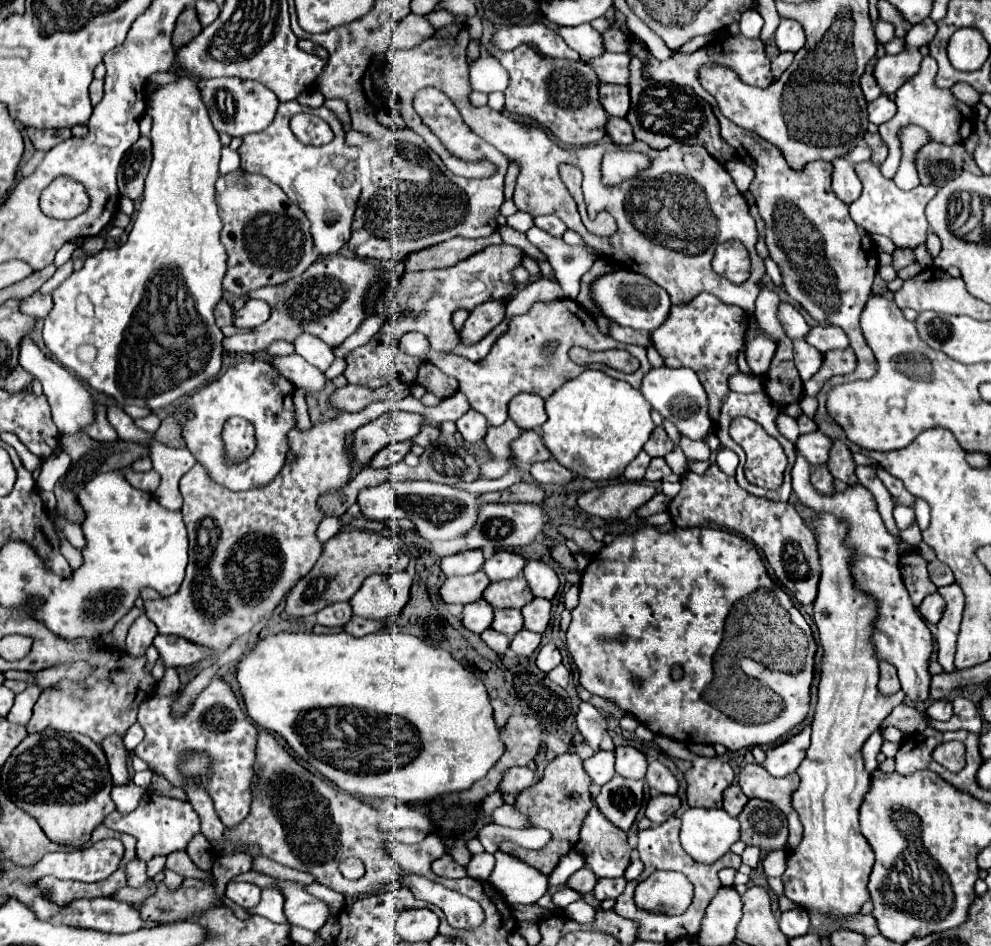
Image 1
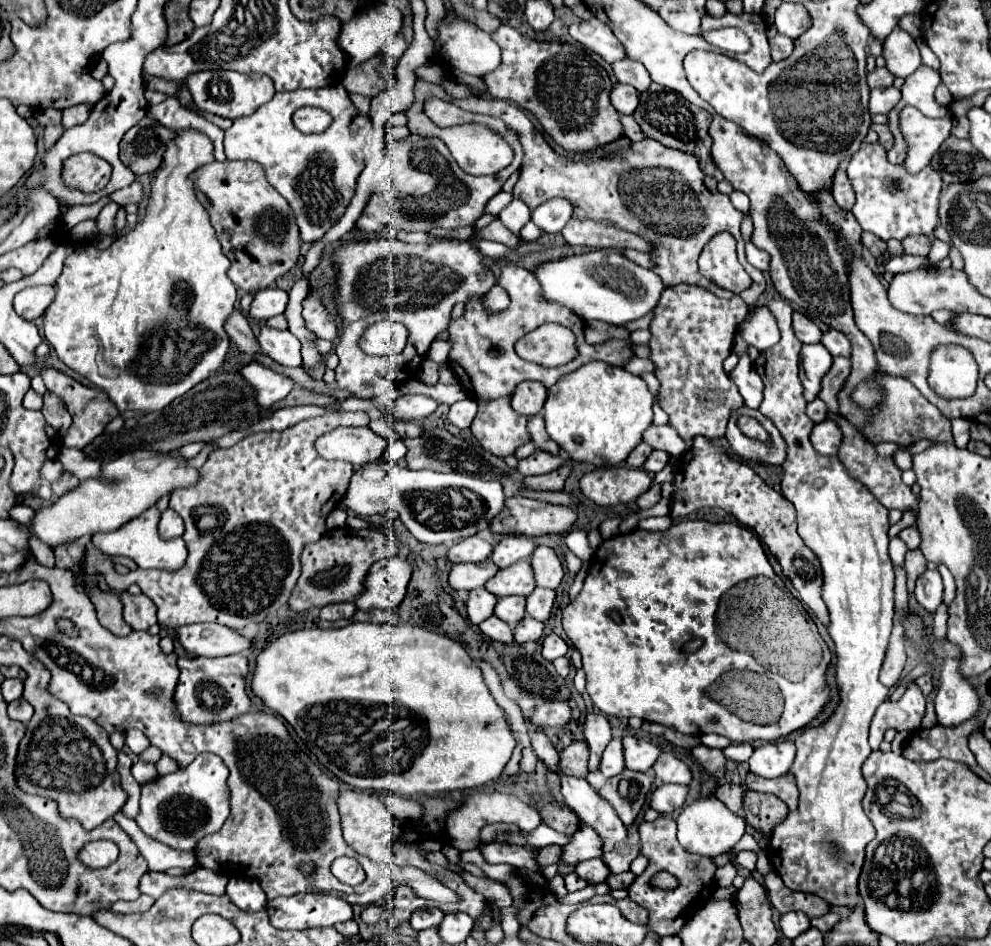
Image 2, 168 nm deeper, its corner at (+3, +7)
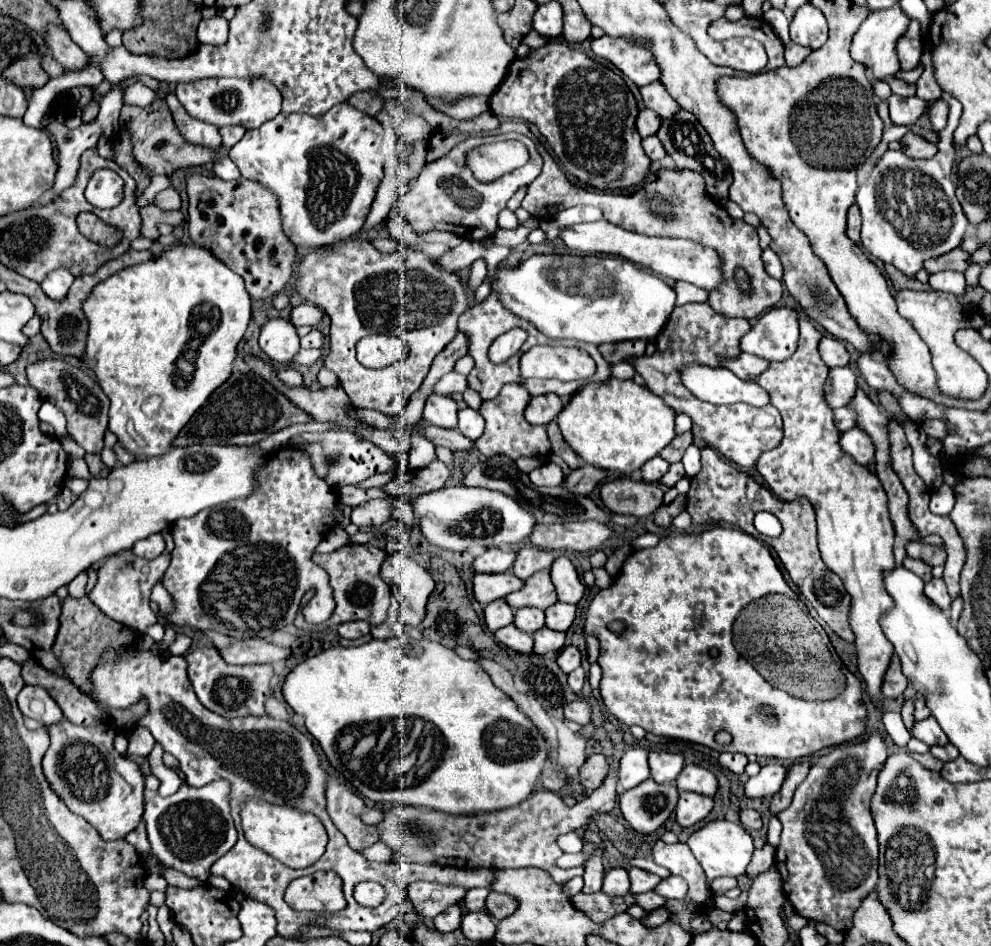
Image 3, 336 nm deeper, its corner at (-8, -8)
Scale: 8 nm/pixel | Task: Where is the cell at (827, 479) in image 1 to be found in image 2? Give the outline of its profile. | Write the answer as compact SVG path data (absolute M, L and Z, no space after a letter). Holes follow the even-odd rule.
M769 301L767 303L769 309L773 309L773 315L775 319L779 321L779 329L781 329L781 341L777 345L773 345L771 349L763 351L761 357L763 357L763 383L765 383L765 389L763 389L763 403L759 407L759 411L769 417L775 427L779 429L779 433L783 435L785 443L787 443L787 457L781 465L783 469L783 477L781 477L781 491L783 495L795 505L797 509L797 521L799 521L799 535L803 537L805 545L819 557L821 561L821 567L823 567L823 601L827 603L827 609L829 609L829 615L831 615L831 623L829 623L829 635L831 639L835 641L835 647L837 647L837 683L841 687L841 703L839 707L835 709L835 713L831 715L831 719L819 727L813 727L813 729L807 729L803 731L797 739L795 739L795 747L797 747L797 755L795 755L795 761L791 765L791 773L797 781L797 787L799 787L799 805L795 811L787 813L785 821L783 823L777 823L773 833L771 833L771 841L769 841L769 847L771 851L767 851L769 855L769 861L771 861L771 867L777 871L777 875L783 879L783 883L793 889L793 891L803 891L803 893L813 893L821 899L825 899L829 905L845 905L845 907L855 907L859 903L859 893L857 893L857 877L861 873L861 867L863 867L863 859L865 859L865 847L867 843L875 837L875 829L873 829L873 823L869 821L869 817L863 813L863 807L861 807L861 799L865 795L865 789L867 789L867 783L861 775L861 765L863 761L867 759L867 755L871 753L871 747L869 747L869 741L867 741L867 731L869 731L869 725L871 725L871 719L877 711L877 707L885 701L885 697L889 695L889 689L879 681L879 669L881 669L881 663L883 663L883 657L885 657L885 649L887 649L887 641L889 641L889 635L891 635L891 627L893 627L893 607L895 607L895 599L893 599L893 587L895 587L895 573L893 573L893 565L891 565L891 559L887 555L887 543L889 543L889 537L887 537L887 529L889 529L889 519L887 519L887 509L873 497L873 493L869 489L865 489L865 485L861 485L861 481L857 481L855 477L851 477L845 469L845 465L837 459L837 457L827 457L827 455L821 455L813 449L811 445L811 439L809 439L809 433L813 429L813 421L805 415L805 407L807 407L807 401L803 397L803 385L801 385L801 379L799 379L799 363L801 363L801 341L795 337L793 333L793 325L791 325L791 317L793 317L793 307L787 303L787 301Z

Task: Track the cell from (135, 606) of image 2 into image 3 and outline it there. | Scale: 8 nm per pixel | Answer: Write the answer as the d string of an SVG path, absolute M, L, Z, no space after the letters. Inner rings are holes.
M130 550L118 552L116 556L106 558L102 568L98 570L98 584L90 592L90 598L112 620L122 622L124 626L136 632L146 632L146 628L158 624L158 616L150 608L150 588L156 580L164 576L168 566L170 566L170 554L160 554L156 560L140 560L132 556Z

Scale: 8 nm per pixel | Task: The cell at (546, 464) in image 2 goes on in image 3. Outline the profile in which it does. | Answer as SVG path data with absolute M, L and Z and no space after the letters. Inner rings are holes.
M552 462L532 470L528 476L530 476L532 484L536 484L536 486L560 486L564 482L562 468L558 464L552 464Z

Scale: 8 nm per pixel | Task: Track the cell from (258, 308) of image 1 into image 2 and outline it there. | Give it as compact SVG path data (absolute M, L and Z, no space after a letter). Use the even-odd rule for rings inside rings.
M277 287L263 289L263 291L255 293L249 315L255 319L271 319L275 315L281 315L287 309L287 301L289 301L287 291L277 289Z

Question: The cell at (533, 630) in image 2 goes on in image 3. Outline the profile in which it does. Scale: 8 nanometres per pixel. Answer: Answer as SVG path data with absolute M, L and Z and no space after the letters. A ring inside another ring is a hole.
M540 628L534 634L534 652L536 654L548 654L548 652L558 652L564 646L564 632L554 632L550 628Z

